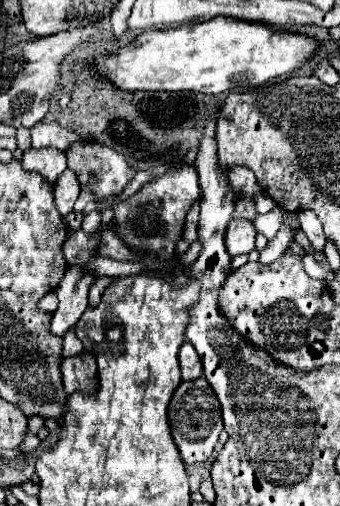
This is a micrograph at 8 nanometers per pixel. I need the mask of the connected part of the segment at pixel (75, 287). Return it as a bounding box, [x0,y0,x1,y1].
[50,267,94,337]

